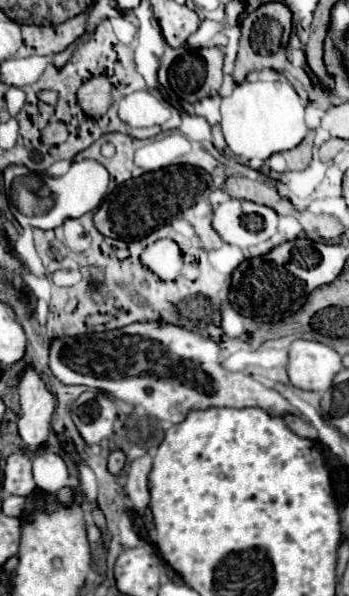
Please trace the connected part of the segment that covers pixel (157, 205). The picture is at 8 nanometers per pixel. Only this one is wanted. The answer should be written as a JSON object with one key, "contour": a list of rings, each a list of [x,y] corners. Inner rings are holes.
{"contour":[[[170,165],[160,171],[144,173],[132,181],[126,181],[124,185],[118,185],[112,193],[108,193],[108,197],[94,215],[94,225],[100,229],[102,235],[114,239],[142,239],[160,225],[166,225],[182,211],[198,205],[200,201],[206,201],[210,195],[210,185],[212,177],[204,169],[192,165]]]}

